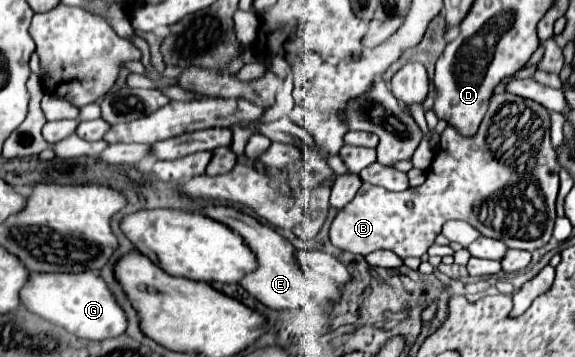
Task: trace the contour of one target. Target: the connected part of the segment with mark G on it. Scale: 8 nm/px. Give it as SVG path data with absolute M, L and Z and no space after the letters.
M31 272L29 280L19 292L21 306L51 324L65 328L67 332L85 340L107 340L125 332L127 318L115 298L109 294L105 282L95 272L79 274L39 274Z

